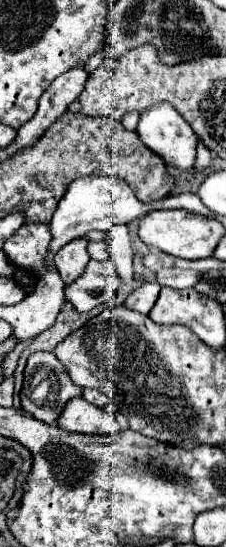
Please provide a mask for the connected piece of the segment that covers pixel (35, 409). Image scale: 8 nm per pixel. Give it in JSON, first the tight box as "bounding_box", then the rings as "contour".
{"bounding_box":[20,353,82,425],"contour":[[[34,353],[28,359],[26,371],[24,371],[24,387],[20,393],[22,399],[22,409],[26,413],[30,413],[32,417],[48,423],[48,425],[58,425],[58,417],[62,415],[66,403],[74,397],[80,397],[82,389],[76,387],[70,379],[70,375],[66,373],[64,365],[58,363],[54,353]]]}

